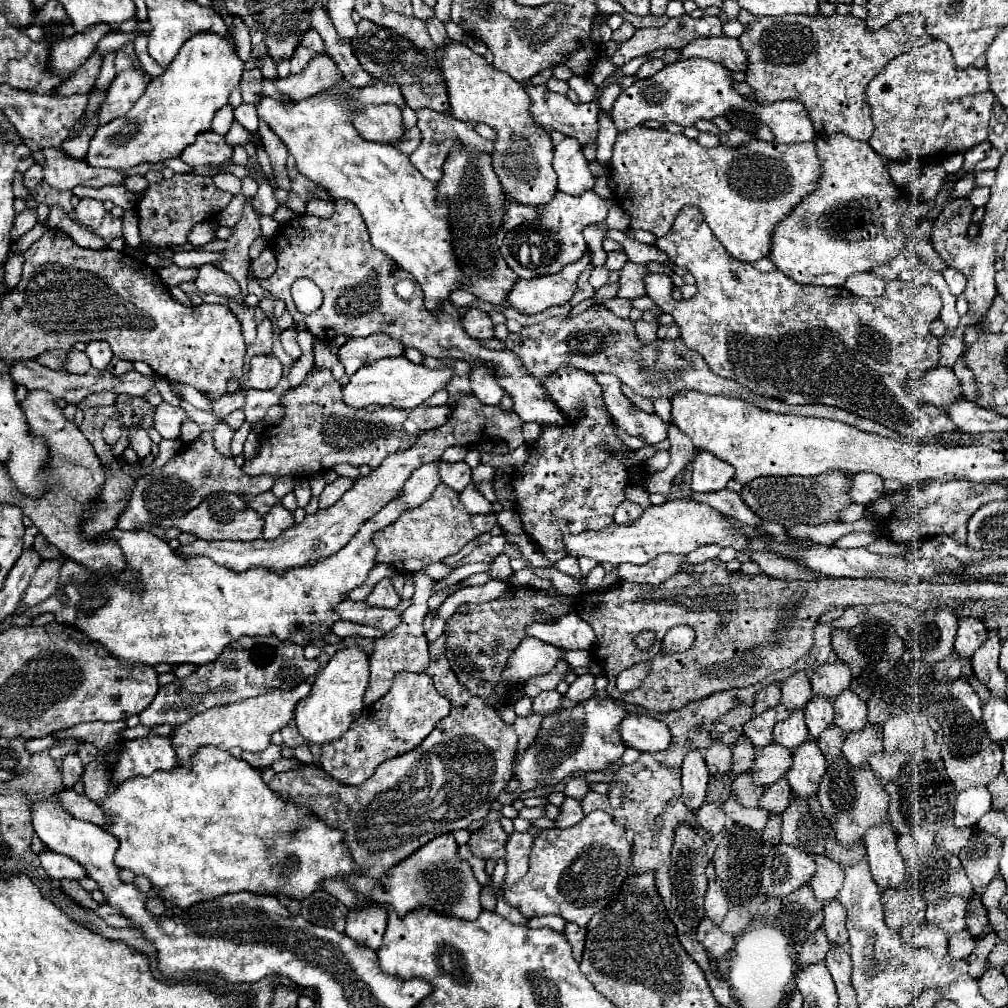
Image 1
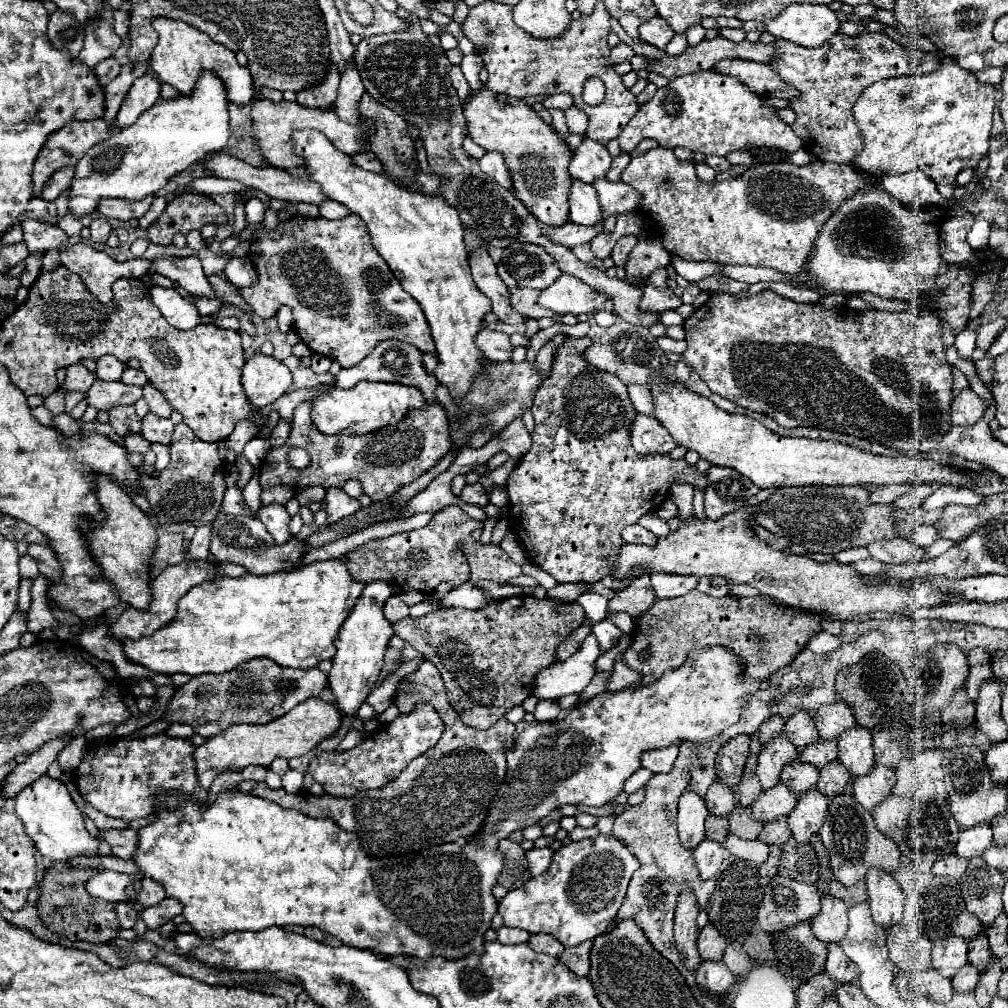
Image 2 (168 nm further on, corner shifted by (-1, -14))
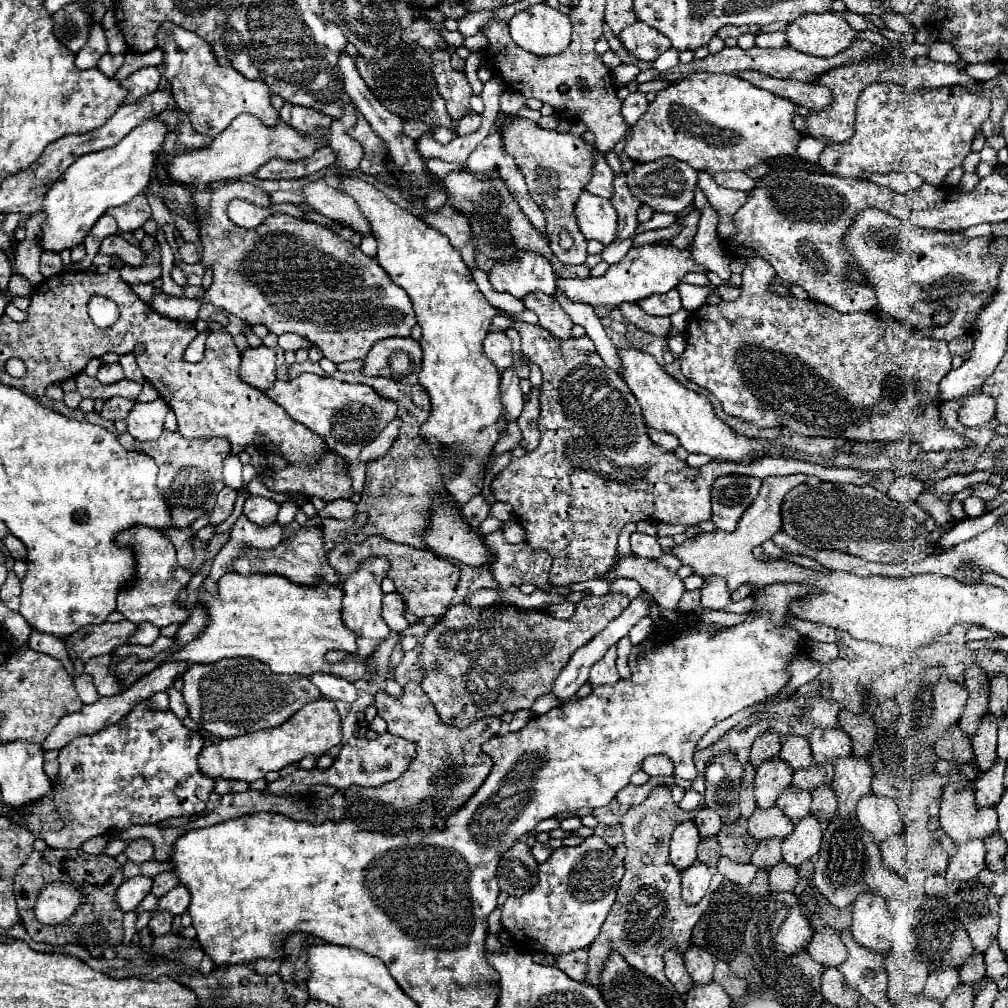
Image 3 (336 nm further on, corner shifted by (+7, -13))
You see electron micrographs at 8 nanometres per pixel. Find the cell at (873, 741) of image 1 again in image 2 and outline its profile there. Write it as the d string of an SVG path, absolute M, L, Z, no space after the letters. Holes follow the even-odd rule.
M875 764L875 770L871 770L867 776L853 780L853 794L857 802L871 812L885 796L891 794L893 784L895 784L895 772L887 766Z

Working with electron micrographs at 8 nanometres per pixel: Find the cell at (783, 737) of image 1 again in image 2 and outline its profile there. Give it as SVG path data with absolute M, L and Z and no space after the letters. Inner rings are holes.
M795 758L795 764L787 764L787 768L783 768L783 776L781 776L781 780L795 794L801 794L805 790L815 788L817 778L819 778L819 770L811 768L809 764L803 764L799 758Z

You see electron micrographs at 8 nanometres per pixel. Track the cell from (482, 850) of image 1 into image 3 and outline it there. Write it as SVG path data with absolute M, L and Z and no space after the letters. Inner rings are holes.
M517 841L501 859L499 865L499 887L509 895L525 895L537 883L537 861L531 855L531 847Z

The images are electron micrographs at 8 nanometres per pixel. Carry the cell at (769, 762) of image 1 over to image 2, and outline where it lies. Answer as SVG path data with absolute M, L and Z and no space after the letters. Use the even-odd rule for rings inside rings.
M781 782L779 786L771 788L771 792L761 792L759 800L751 810L757 820L769 822L779 816L787 816L791 808L795 808L795 804L797 804L797 796L791 792L791 788L787 788Z

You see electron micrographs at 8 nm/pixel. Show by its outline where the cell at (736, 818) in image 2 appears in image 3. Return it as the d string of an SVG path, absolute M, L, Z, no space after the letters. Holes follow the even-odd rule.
M737 823L733 825L723 825L719 835L719 847L721 847L721 855L731 859L733 863L749 863L755 847L759 845L755 839L751 839L751 835L745 831L745 825L741 825L741 829L737 829Z

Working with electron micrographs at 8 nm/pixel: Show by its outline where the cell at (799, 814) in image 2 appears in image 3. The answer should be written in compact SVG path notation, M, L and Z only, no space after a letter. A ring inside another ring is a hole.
M807 815L783 841L783 861L791 867L799 867L801 863L811 861L821 849L821 839L823 831L819 821L813 815Z

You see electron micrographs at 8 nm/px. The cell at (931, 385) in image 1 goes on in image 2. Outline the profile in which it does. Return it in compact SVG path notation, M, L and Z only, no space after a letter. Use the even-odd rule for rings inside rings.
M965 388L951 400L951 420L959 426L973 426L985 412L985 402L971 390Z

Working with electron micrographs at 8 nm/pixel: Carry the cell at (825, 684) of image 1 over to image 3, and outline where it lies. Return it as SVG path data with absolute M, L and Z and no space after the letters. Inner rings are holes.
M821 729L813 731L809 737L813 759L817 765L833 763L835 759L843 759L851 755L851 739L843 729Z

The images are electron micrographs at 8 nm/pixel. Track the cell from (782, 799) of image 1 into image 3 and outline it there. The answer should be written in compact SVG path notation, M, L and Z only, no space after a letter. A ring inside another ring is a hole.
M767 839L767 841L761 841L759 847L755 849L753 857L751 857L751 863L755 867L761 867L761 869L773 869L777 863L781 863L781 843L777 839Z

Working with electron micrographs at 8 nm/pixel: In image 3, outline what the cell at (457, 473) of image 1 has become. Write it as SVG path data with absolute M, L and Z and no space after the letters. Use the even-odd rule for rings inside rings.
M477 495L477 497L473 497L469 503L465 503L465 505L461 507L461 511L463 511L463 517L467 519L467 523L469 523L473 529L477 529L479 523L489 517L491 503L489 503L483 495Z

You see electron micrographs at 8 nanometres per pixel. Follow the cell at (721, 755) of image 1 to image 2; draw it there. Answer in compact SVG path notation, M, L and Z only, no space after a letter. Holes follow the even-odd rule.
M715 780L705 794L705 802L707 802L707 808L711 814L729 816L729 812L735 806L735 794L733 794L733 790L725 788L725 784L719 784L719 780Z

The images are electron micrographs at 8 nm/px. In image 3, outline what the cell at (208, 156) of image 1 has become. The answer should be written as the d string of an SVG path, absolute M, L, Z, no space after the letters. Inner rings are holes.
M313 181L303 187L303 193L307 197L307 207L327 215L335 223L343 223L357 231L359 235L371 235L371 223L367 223L367 217L359 211L359 205L355 199L349 199L349 195L329 187L325 181Z

